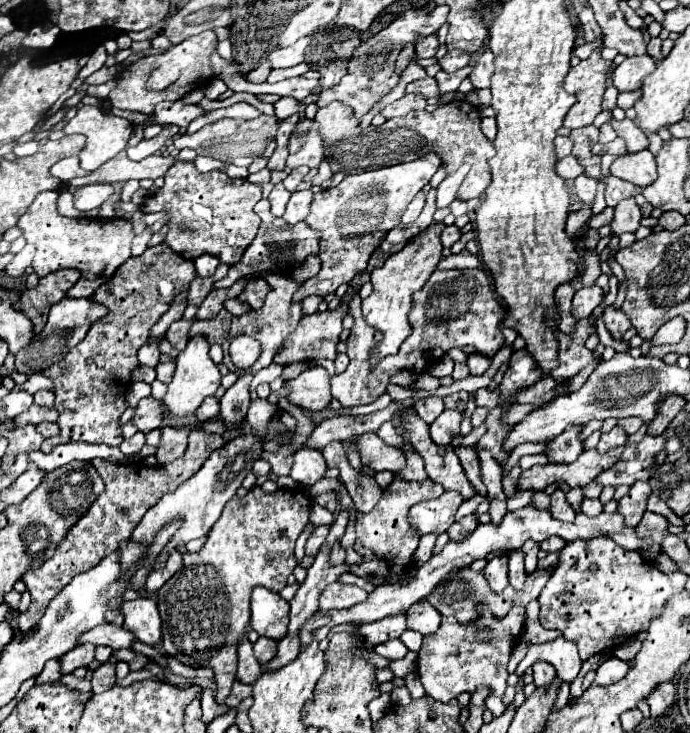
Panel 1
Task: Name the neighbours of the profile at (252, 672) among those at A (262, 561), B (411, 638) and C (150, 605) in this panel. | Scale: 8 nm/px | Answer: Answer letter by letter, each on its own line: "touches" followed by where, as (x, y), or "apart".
A: touches (237, 655)
B: apart
C: apart

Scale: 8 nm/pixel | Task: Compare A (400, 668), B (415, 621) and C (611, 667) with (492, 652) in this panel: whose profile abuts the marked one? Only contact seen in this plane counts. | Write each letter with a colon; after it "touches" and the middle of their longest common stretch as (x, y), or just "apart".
A: touches (416, 659)
B: touches (437, 629)
C: apart

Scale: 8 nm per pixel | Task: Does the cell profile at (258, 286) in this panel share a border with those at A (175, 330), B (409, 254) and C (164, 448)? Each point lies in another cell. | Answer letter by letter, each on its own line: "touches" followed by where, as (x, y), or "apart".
A: apart
B: apart
C: apart

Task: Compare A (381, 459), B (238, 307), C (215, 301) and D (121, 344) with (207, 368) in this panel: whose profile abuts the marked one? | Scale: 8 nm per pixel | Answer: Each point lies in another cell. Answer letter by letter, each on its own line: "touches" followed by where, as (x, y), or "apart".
A: apart
B: apart
C: apart
D: apart

